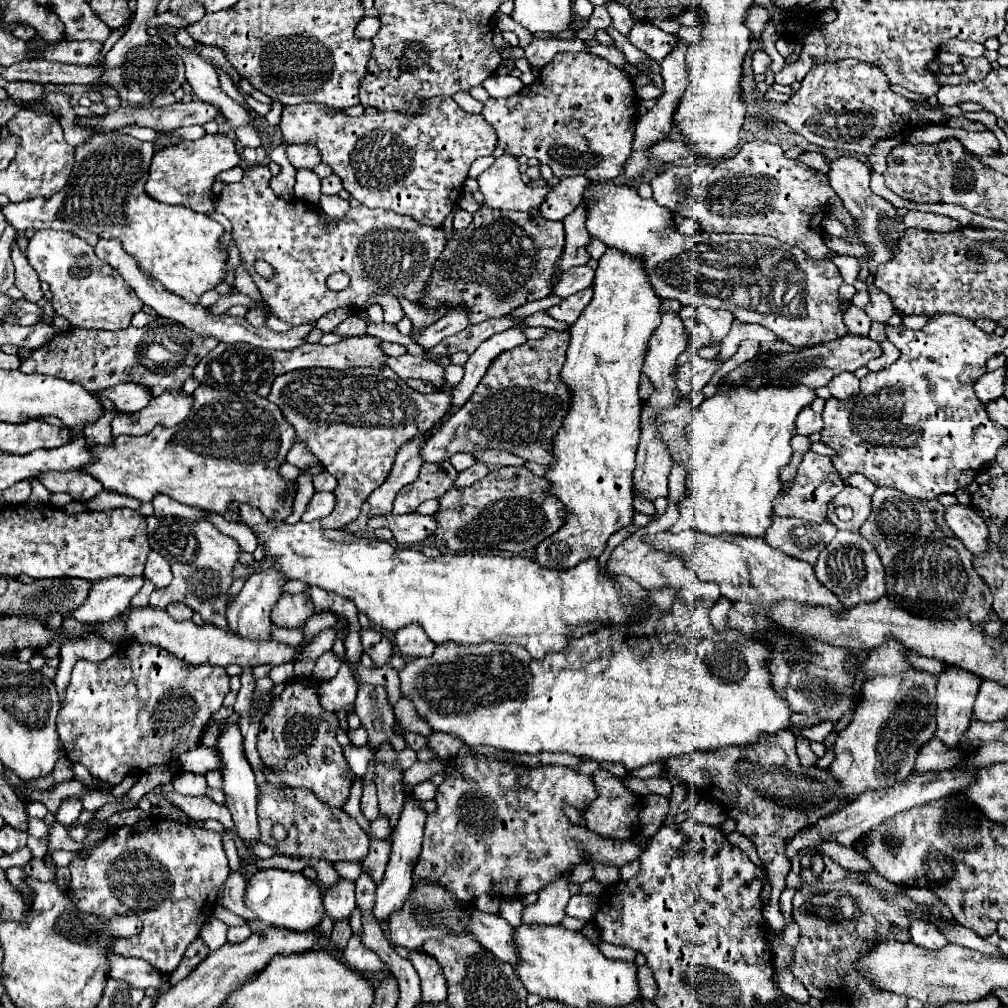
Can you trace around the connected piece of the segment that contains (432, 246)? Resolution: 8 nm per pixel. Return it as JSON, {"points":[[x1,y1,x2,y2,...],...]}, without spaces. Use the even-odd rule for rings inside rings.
{"points":[[268,164,246,166,242,180,236,184,226,184,216,204,218,212,232,222,234,238,240,248,244,268,258,286,262,300,270,306,274,316,292,326,314,324,320,316,336,308,350,308,354,312,362,312,370,306,368,300,374,294,392,294,396,298,402,296,408,298,410,302,420,302,420,298,424,296,424,286,432,276,434,262,438,260,446,244,442,228,422,226,416,224,416,220,412,220,410,216,400,216,396,212,388,212,382,208,372,210,358,206,350,208,350,212,344,218,330,218,322,210,316,210,316,206,304,200,292,198,286,202,284,198,276,196,270,188],[254,260,266,260,276,270,274,280,260,278,260,274,254,272],[334,272,346,272,352,278,350,286,344,288,342,292,326,288,326,278]]}

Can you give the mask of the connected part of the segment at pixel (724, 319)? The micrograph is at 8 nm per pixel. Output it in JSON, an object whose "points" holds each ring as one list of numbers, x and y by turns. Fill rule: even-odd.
{"points":[[698,306,696,310,698,310,698,320,702,324,706,324,710,328,710,332,712,332,712,340,710,340,708,346,720,344,722,338,728,334,730,324,734,320,732,312,728,312,728,310,712,310,708,306]]}

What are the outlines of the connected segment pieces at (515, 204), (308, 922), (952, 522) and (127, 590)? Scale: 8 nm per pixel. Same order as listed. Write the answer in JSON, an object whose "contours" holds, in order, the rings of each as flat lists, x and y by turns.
{"contours":[[[502,154,494,164,478,178,478,188,484,194,484,204,496,210,520,210,528,212,540,208,550,188,530,188,522,182,518,172,518,160]],[[268,868,256,872,246,880,244,904,266,924,286,930,310,930,316,928,324,914,322,890,316,882,304,878,302,872,290,872,280,868]],[[954,504,946,510,946,522,974,556,988,552,988,526,974,508]],[[112,576,108,580,96,580,92,582,92,592,88,594,88,600,68,612,68,616,78,622,108,622,128,608,130,598,140,588,140,576]]]}

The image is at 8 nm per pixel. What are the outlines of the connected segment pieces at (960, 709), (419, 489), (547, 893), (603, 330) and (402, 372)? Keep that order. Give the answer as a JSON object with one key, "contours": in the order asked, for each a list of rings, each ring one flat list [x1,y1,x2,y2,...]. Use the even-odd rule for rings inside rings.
{"contours":[[[948,666,938,678,938,708,936,736,950,746,960,742,960,734,970,726,972,706,982,680,956,666]],[[426,462,422,466,420,476,416,482,402,488,394,500,394,514,410,514,414,512,424,500,440,498,444,492,452,490,456,480,456,470,450,462]],[[564,872,562,878,552,880,538,896,538,902,532,906,526,906,522,922,526,924,560,924,566,916,566,904,570,900,568,882,570,872]],[[608,248,598,260,594,296,580,318,570,326,570,346,562,366,562,380,572,390,572,404,560,432,554,436,552,454,556,456,556,462,546,474,550,494,564,502,568,518,564,520,564,528,536,548,536,562,544,568,568,570,586,558,598,558,606,550,608,538,632,524,632,472,636,466,642,412,638,380,648,352,648,340,660,324,660,316,660,298,652,290,644,262,638,260,638,256,626,256,626,252,620,252,618,248]],[[404,354,404,356,398,356,398,358,390,356,386,366,392,368,404,380,422,378,422,380,434,382,436,388,440,388,442,382,444,382,444,368,438,366,436,362,420,358,420,356,410,356,410,354]]]}

